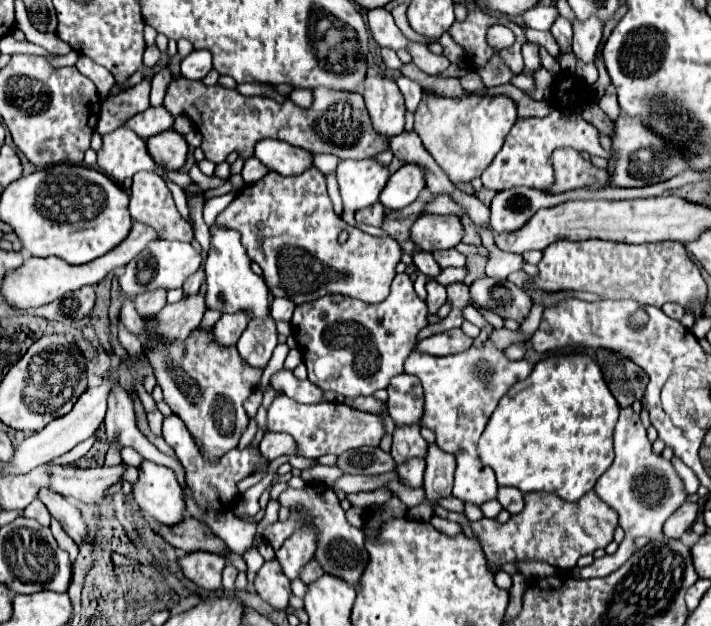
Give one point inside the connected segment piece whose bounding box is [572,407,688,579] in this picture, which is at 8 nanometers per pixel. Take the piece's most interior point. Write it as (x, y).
(643, 488)

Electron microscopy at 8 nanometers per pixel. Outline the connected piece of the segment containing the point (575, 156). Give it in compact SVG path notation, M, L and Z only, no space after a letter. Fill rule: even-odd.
M556 149L552 153L552 169L552 189L542 189L548 193L566 193L590 185L604 187L610 181L610 173L606 169L598 169L590 161L584 161L576 149Z

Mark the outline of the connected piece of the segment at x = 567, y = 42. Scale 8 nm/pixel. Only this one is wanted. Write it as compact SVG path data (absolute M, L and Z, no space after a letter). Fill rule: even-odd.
M558 17L550 31L552 31L556 43L562 47L562 51L570 53L572 51L572 23L566 21L564 17Z

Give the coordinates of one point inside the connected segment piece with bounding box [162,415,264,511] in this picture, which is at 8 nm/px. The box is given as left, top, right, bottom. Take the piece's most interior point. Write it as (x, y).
(213, 485)

